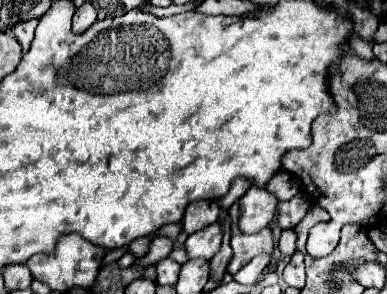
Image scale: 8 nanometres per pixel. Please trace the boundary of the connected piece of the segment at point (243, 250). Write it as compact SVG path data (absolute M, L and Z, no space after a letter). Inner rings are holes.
M239 201L235 202L228 210L231 217L231 248L233 258L227 266L227 274L239 272L245 264L249 264L261 252L273 252L273 236L269 228L259 230L257 234L241 234L238 228Z

